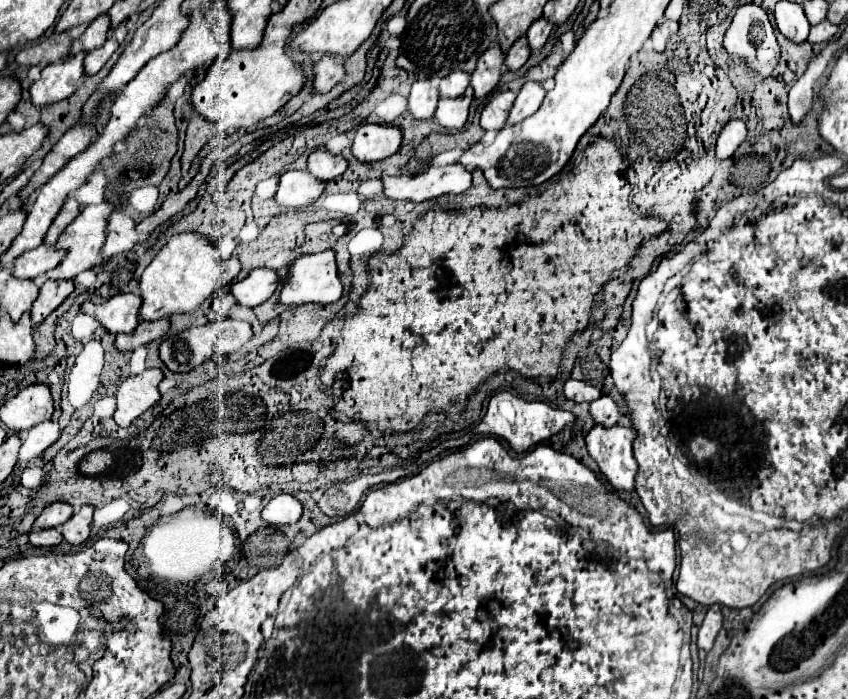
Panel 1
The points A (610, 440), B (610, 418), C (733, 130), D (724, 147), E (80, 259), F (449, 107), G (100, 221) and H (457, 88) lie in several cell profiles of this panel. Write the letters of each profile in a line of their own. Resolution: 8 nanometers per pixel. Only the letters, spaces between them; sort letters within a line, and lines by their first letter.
A
B
C D
E G
F
H

